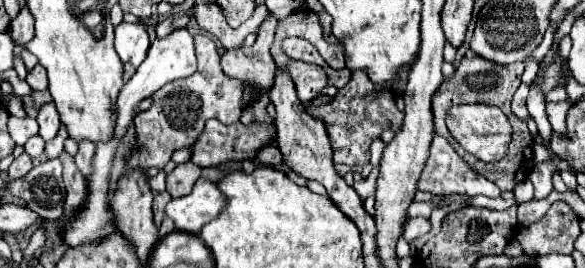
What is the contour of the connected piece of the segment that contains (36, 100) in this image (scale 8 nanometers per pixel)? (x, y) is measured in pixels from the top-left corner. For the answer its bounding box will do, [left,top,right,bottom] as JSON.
[22,89,52,117]

